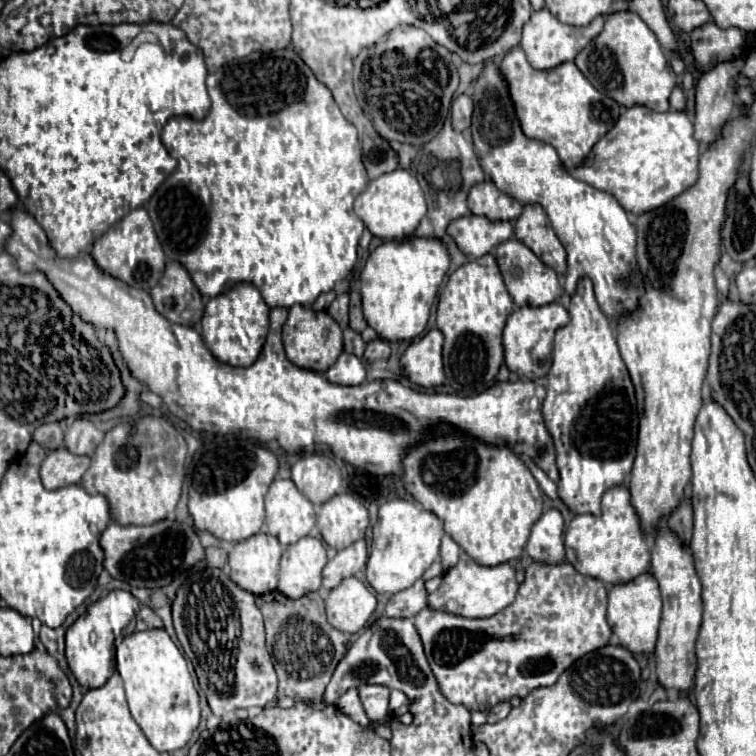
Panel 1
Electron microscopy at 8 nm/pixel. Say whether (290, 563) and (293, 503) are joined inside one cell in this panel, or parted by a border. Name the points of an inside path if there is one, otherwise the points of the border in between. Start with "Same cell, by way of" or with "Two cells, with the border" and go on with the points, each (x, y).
Two cells, with the border (283, 551), (303, 537), (315, 537), (325, 547), (327, 561)

